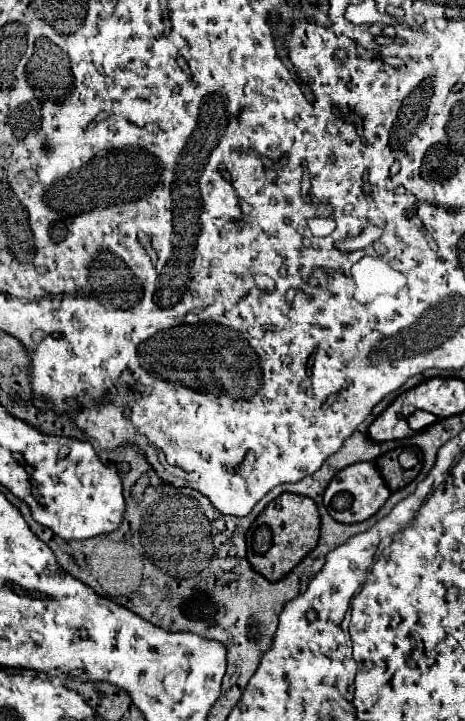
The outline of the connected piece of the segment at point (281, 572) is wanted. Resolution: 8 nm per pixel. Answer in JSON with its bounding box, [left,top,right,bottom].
[246,494,320,582]

